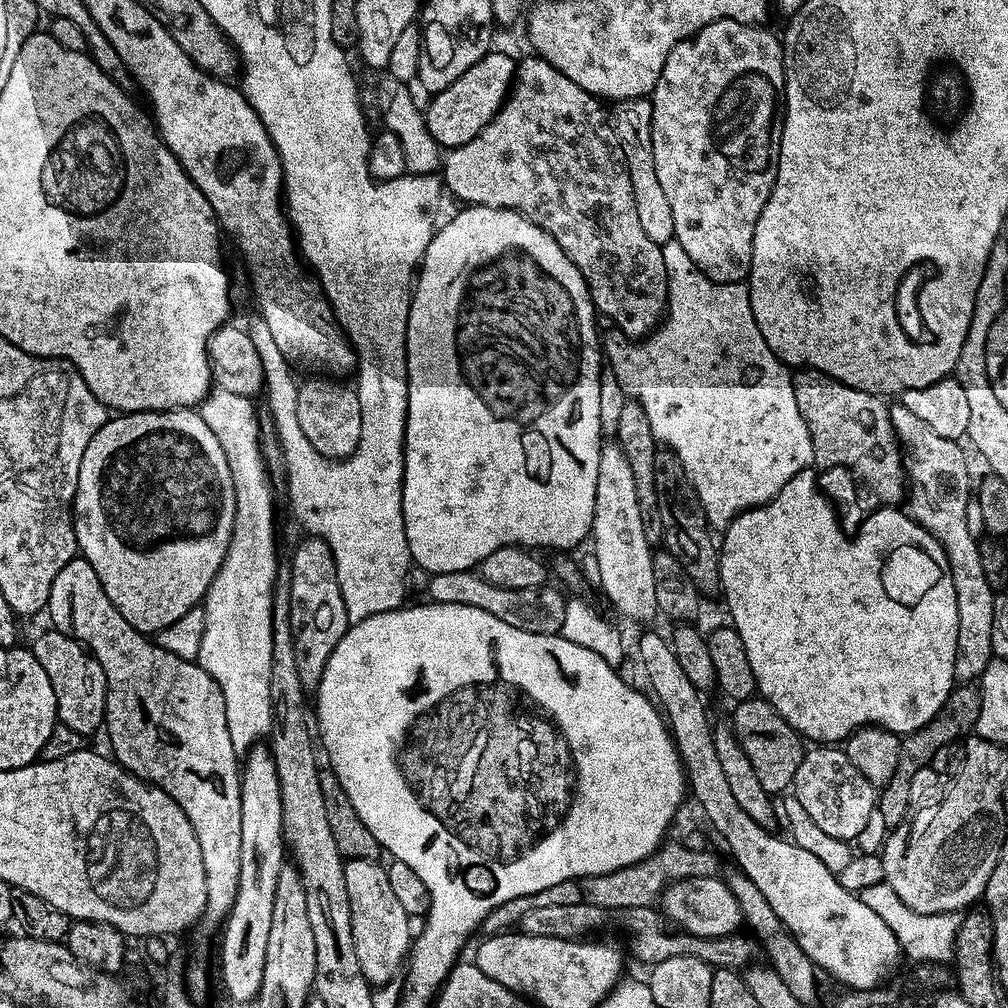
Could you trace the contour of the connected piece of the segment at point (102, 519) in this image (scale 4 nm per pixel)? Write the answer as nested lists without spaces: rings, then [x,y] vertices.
[[[173,406],[169,408],[172,416],[156,416],[156,428],[148,428],[150,409],[136,410],[126,416],[120,416],[117,420],[109,419],[101,423],[93,431],[92,439],[79,453],[80,469],[76,478],[76,499],[74,501],[74,523],[76,525],[76,542],[79,551],[85,560],[91,562],[96,568],[96,573],[104,584],[104,589],[112,603],[125,613],[129,620],[138,622],[139,629],[145,634],[154,634],[157,628],[169,629],[173,624],[185,619],[205,598],[208,589],[213,582],[212,567],[214,554],[221,551],[221,541],[217,539],[216,518],[218,511],[212,505],[212,490],[214,487],[214,469],[212,466],[212,451],[209,449],[208,426],[199,411],[188,406]]]

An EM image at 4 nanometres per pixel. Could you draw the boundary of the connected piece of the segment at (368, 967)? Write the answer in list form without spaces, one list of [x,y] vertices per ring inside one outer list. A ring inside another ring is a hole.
[[[350,856],[342,866],[342,883],[346,890],[349,936],[356,964],[365,981],[372,986],[387,985],[402,960],[411,929],[411,917],[395,895],[387,869],[375,859]],[[349,912],[349,913],[348,913]]]

